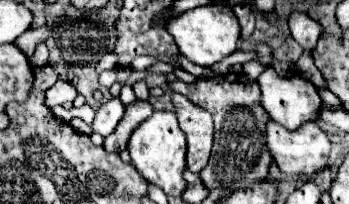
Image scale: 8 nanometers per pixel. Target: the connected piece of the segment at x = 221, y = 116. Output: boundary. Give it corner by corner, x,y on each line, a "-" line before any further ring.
224,74
210,80
200,78
196,84
184,84
180,80
170,82
174,92
184,94
192,104
208,110
214,118
214,148
206,168
200,172
204,186
218,188
246,188
268,176
272,156
266,146
266,122
270,120
268,112
260,106
260,86
254,80
248,80
246,74

